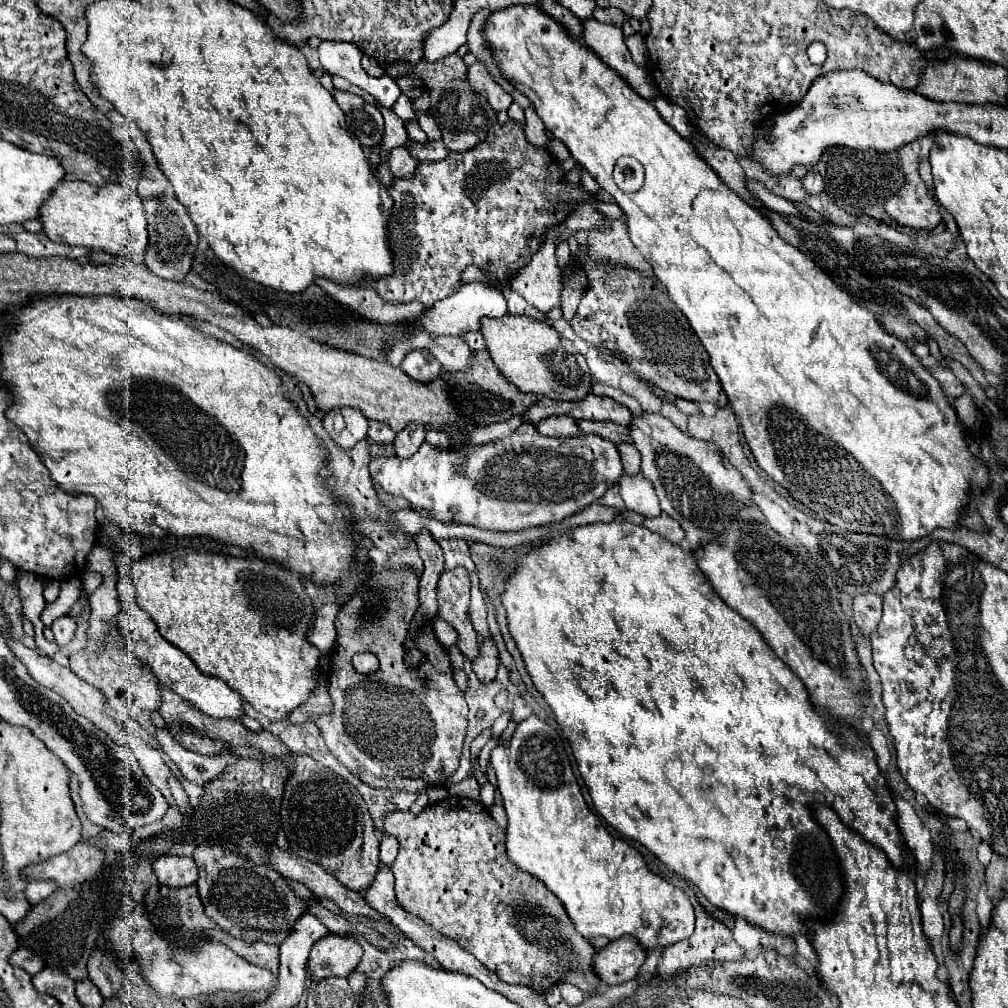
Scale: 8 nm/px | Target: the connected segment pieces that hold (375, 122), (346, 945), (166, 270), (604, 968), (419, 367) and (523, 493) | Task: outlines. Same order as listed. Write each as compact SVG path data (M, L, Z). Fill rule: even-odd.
M334 92L332 94L334 100L338 102L338 106L342 108L348 128L358 136L362 148L368 152L374 144L380 142L382 134L384 134L384 120L380 110L366 102L364 98L350 94L350 92Z
M328 934L314 944L308 960L308 972L314 980L348 976L358 966L362 952L364 950L354 936Z
M160 194L158 198L148 198L144 200L144 208L146 208L148 234L150 234L150 244L146 250L146 266L164 280L182 282L190 272L198 244L198 232L192 226L186 208L178 204L178 200L172 194Z
M622 936L622 938L610 942L600 952L596 952L594 968L606 984L622 984L622 982L628 982L628 980L636 978L638 968L644 964L644 960L646 960L646 950L638 944L638 940L634 940L634 936Z
M412 350L404 356L402 366L400 366L408 376L420 380L420 382L430 382L434 376L440 374L440 362L428 352L428 350Z
M522 424L508 438L482 446L464 446L462 450L436 450L424 442L412 458L372 458L370 462L372 480L380 484L388 494L406 498L418 514L432 516L444 524L470 524L496 532L512 532L560 522L602 498L606 490L616 484L622 472L624 468L620 452L614 442L596 434L548 438L530 424ZM458 466L462 466L464 472L456 472Z

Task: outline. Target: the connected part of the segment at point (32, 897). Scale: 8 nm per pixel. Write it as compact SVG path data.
M32 880L28 884L28 890L26 890L26 896L32 904L44 900L48 894L52 894L56 890L56 882L54 880Z

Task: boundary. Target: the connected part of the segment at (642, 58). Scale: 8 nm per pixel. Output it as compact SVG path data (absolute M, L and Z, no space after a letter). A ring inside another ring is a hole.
M635 33L626 40L626 45L631 53L633 61L641 67L646 65L648 60L648 50L644 38Z

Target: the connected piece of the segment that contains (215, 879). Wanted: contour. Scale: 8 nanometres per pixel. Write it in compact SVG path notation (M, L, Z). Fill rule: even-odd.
M202 844L194 850L194 860L198 866L198 894L202 904L206 906L206 916L220 924L224 930L232 932L236 938L244 938L246 942L266 942L266 944L282 944L288 932L294 928L296 920L306 912L306 902L296 898L294 890L268 866L254 866L250 860L240 858L236 852L224 852L220 846Z

